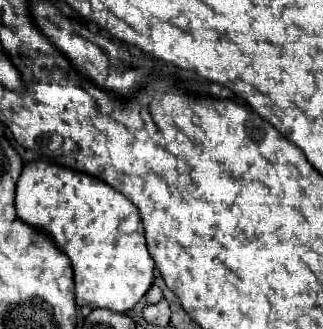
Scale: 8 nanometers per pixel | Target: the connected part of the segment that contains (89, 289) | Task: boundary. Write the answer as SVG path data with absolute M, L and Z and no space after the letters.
M32 161L26 163L22 169L22 175L16 183L16 213L22 217L24 223L34 225L36 229L48 231L56 245L70 257L72 269L74 269L74 285L76 285L76 303L82 305L92 305L92 307L106 307L116 313L130 311L140 297L150 289L154 281L154 261L146 249L144 233L142 229L126 235L118 231L120 221L136 213L138 209L118 191L110 189L104 181L90 177L88 173L74 171L70 167L62 167L56 163L46 163L46 161Z

